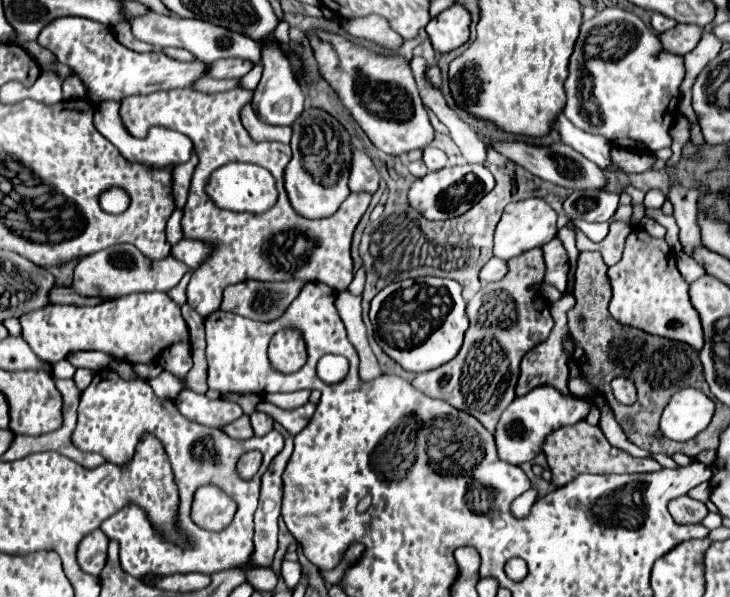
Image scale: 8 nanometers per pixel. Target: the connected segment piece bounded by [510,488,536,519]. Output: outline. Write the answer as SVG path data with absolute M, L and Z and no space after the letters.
M532 488L526 490L518 500L514 500L511 503L510 509L512 514L518 519L526 517L535 501L536 490L532 490Z

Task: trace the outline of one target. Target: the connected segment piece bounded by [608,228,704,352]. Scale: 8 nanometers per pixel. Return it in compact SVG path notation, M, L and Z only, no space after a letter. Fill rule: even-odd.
M634 228L626 240L626 250L616 266L608 268L612 282L610 314L614 320L640 328L648 334L658 334L664 338L680 340L690 344L696 352L702 348L702 326L698 312L690 304L688 284L676 268L676 260L666 244L666 240L652 238L644 228ZM678 322L678 326L674 326Z

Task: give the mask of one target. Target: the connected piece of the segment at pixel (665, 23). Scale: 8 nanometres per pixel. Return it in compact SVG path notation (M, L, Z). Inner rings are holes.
M654 14L654 16L652 16L652 28L656 30L656 34L666 32L666 30L670 30L672 26L676 26L676 20L666 18L664 14Z

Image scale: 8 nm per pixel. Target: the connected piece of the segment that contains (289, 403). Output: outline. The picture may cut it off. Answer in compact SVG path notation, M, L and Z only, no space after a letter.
M298 390L298 392L278 392L278 394L270 394L270 396L264 396L266 402L272 402L276 404L278 408L282 410L294 410L294 408L300 408L302 404L306 404L310 398L310 390Z

